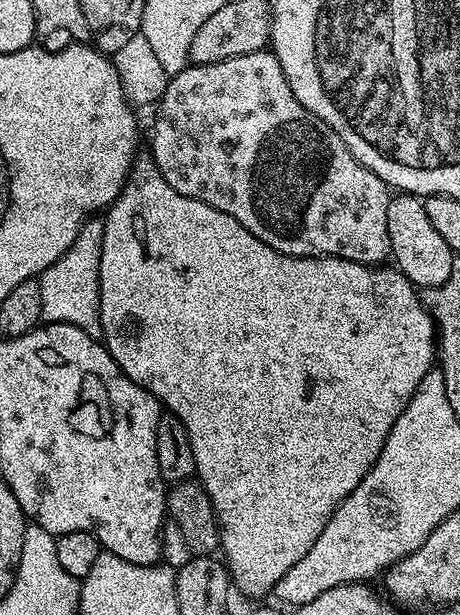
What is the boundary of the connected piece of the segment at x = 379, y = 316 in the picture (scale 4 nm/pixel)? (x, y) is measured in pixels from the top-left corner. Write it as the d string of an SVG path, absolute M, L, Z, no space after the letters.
M148 156L137 157L136 161L132 163L129 180L124 185L123 192L108 207L103 223L104 235L102 236L102 260L100 261L100 323L104 329L103 345L108 347L113 360L119 364L126 377L137 382L144 390L149 390L167 413L182 420L182 424L190 436L190 448L194 448L195 477L210 496L216 519L220 522L220 550L231 577L231 585L236 590L240 589L242 593L249 594L252 598L260 598L267 590L269 593L275 588L278 580L282 580L282 576L286 576L286 572L290 572L290 568L294 568L294 564L298 564L298 560L302 560L302 556L306 556L306 552L310 552L314 540L318 540L322 528L326 528L326 520L330 520L330 516L338 508L338 504L342 504L342 500L346 500L346 496L350 496L350 492L354 492L354 488L358 488L358 484L364 479L366 472L370 472L370 468L378 460L378 456L382 452L382 444L386 440L386 436L390 436L390 428L394 428L394 420L398 420L398 416L402 416L406 404L410 404L410 396L414 396L418 384L422 384L422 376L426 376L426 372L433 369L434 363L437 361L436 324L432 321L432 315L428 313L417 287L413 286L411 280L399 270L389 268L384 264L377 264L373 267L363 266L361 262L351 262L345 258L295 258L289 254L278 252L274 248L270 248L270 244L258 240L258 236L254 236L246 228L242 228L242 224L238 224L238 220L234 220L234 216L226 216L226 212L218 212L218 208L210 208L210 204L202 204L202 200L182 196L174 188L170 188L170 184L166 184L166 180L158 172L156 163Z

